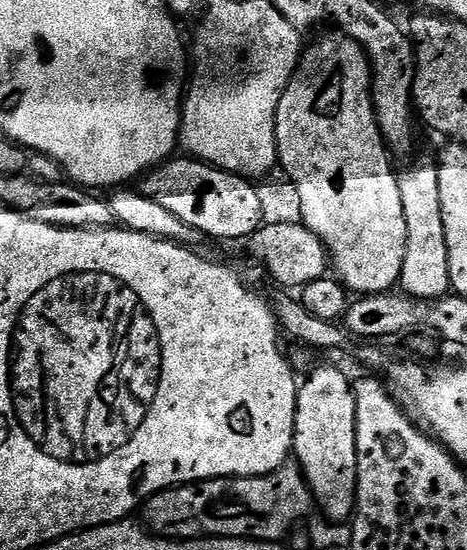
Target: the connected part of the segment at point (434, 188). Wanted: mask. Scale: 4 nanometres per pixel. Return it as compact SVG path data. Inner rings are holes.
M411 166L399 174L401 204L405 208L405 264L401 268L399 286L409 297L445 298L451 290L449 248L445 244L445 220L441 216L439 167Z

